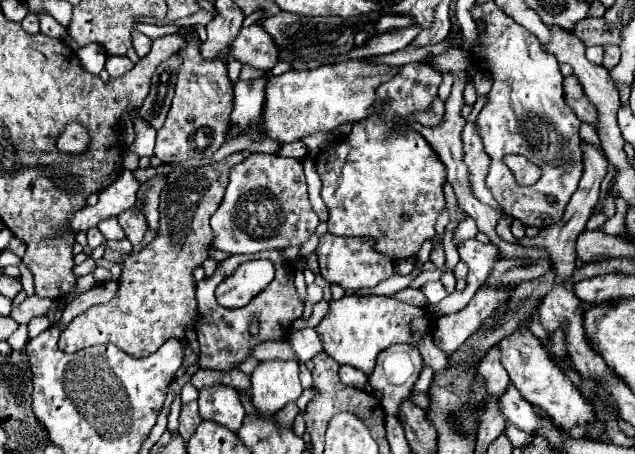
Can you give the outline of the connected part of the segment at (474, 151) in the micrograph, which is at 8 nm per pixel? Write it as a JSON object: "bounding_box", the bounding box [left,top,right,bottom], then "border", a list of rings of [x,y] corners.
{"bounding_box":[462,122,500,210],"border":[[[468,122],[464,126],[464,130],[462,130],[462,142],[464,142],[464,164],[468,166],[468,180],[470,180],[472,194],[482,204],[488,204],[488,206],[500,210],[500,206],[496,206],[494,196],[488,192],[488,188],[484,184],[490,160],[488,160],[488,154],[484,152],[484,148],[480,144],[480,136],[476,136],[474,122]]]}

